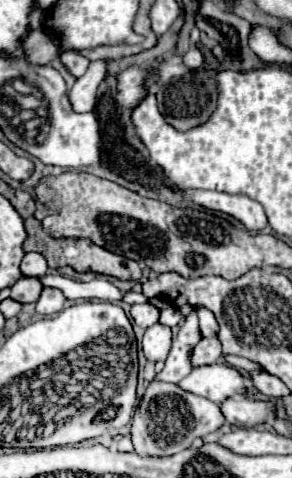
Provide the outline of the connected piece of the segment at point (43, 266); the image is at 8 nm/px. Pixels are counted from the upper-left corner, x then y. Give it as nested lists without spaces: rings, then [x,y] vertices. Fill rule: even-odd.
[[[36,254],[36,256],[32,256],[32,260],[26,260],[26,266],[22,264],[22,268],[20,269],[26,276],[40,278],[48,272],[48,264],[46,264],[46,260],[44,260],[42,254]],[[28,262],[32,262],[32,264],[28,264]]]

